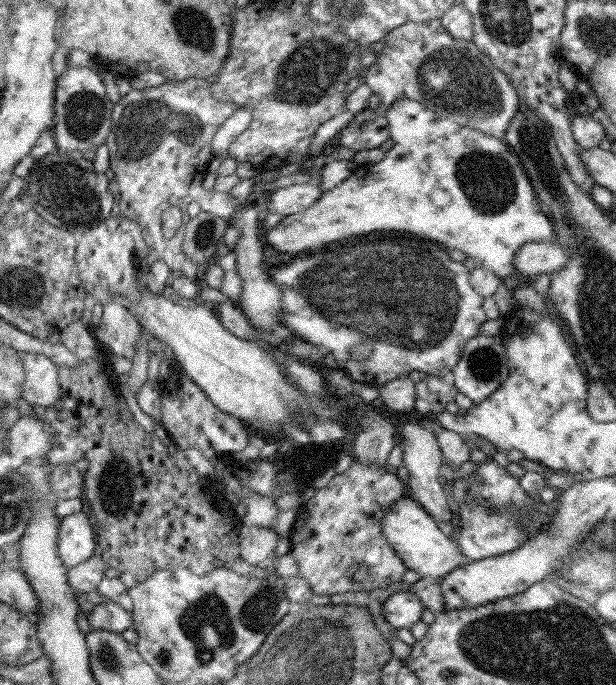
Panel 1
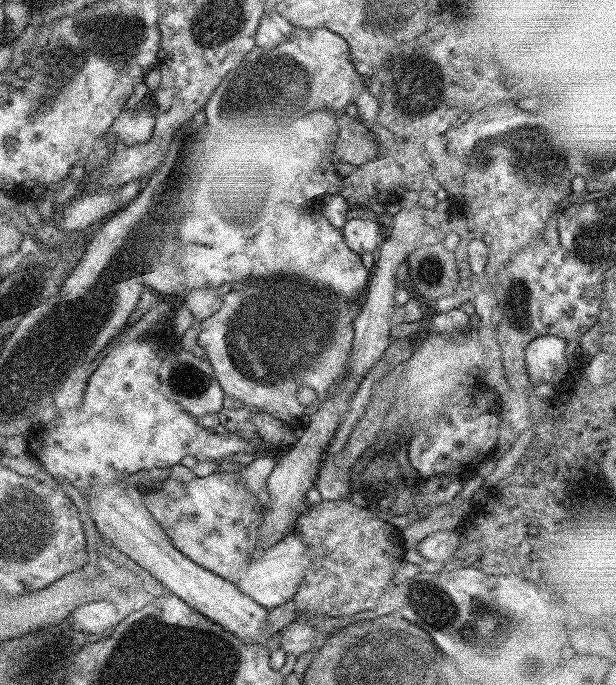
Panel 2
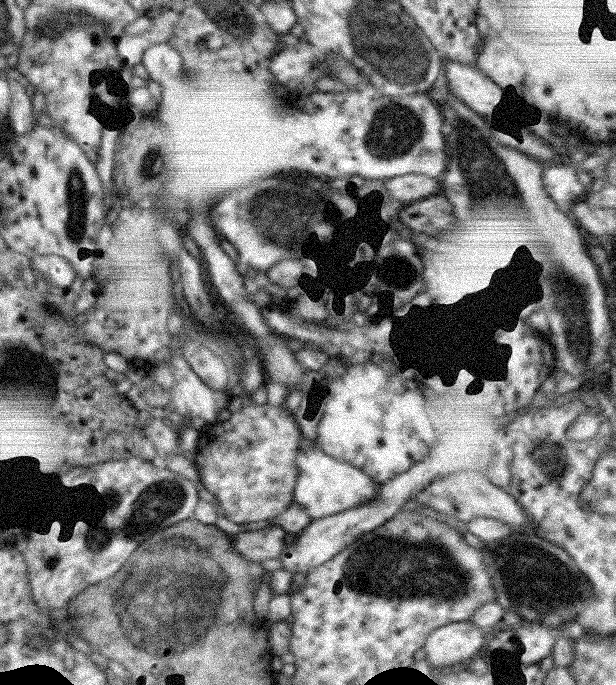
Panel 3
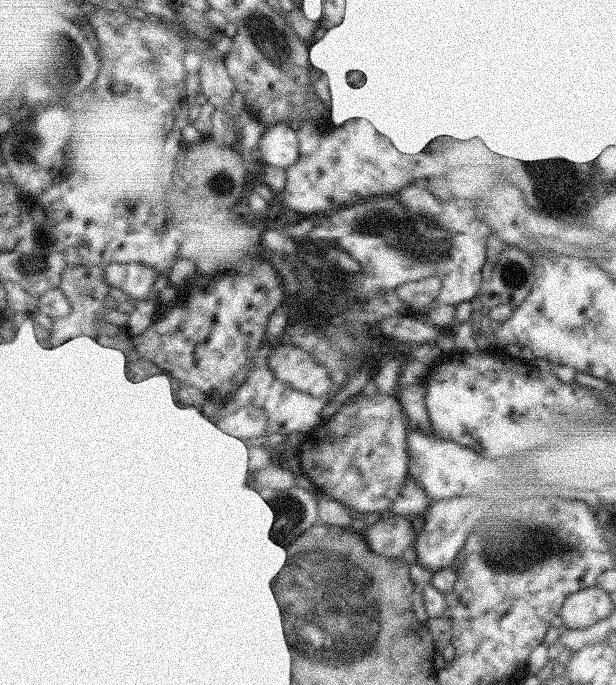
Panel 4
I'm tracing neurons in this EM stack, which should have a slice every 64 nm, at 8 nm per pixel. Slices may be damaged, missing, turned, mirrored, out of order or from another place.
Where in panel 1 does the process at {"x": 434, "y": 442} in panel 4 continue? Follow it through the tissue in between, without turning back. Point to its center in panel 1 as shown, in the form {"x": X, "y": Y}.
{"x": 411, "y": 527}

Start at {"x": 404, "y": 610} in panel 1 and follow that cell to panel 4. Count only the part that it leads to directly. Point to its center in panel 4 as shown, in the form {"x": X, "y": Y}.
{"x": 391, "y": 537}

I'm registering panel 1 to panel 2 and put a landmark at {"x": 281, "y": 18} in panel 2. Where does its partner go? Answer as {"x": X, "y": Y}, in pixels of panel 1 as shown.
{"x": 448, "y": 12}

